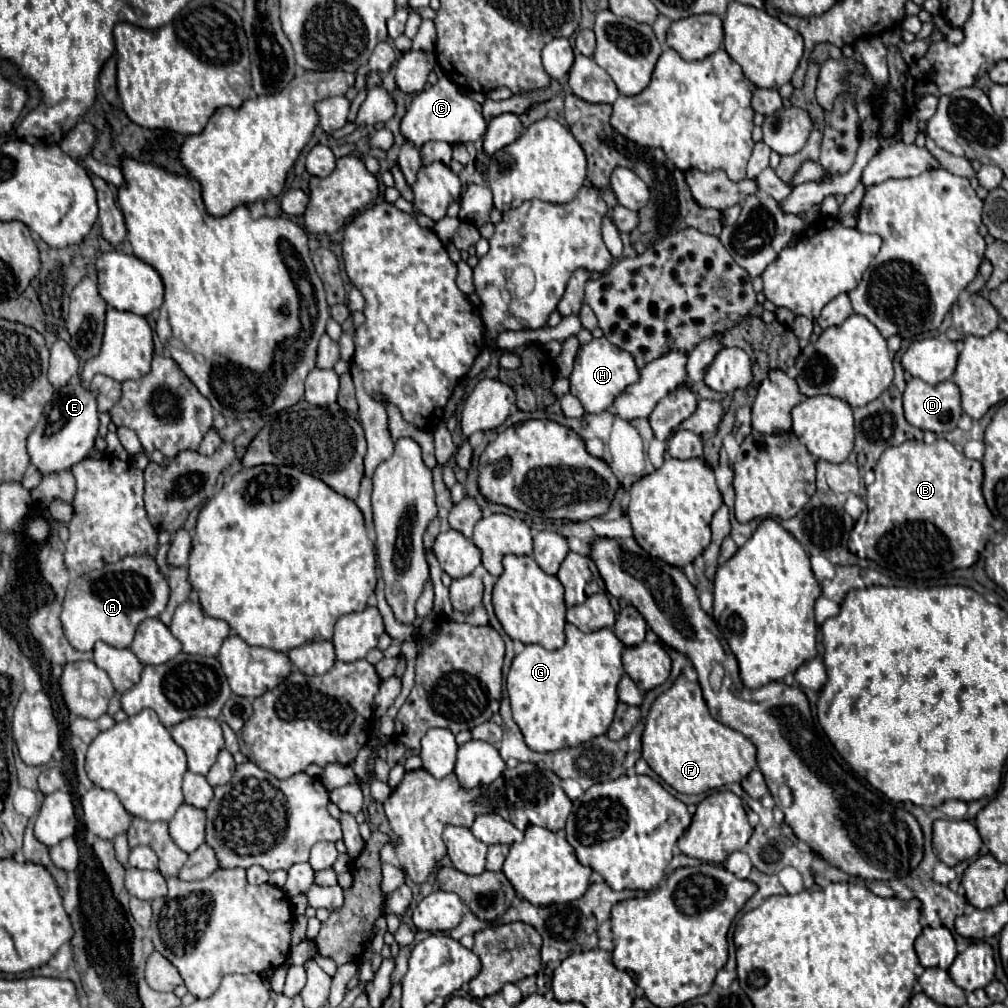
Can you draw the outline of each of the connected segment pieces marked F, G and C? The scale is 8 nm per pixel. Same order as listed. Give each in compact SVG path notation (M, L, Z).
M683 675L673 683L669 691L659 695L651 705L651 711L645 719L645 731L641 735L641 743L643 743L643 759L647 761L647 765L679 793L703 793L709 789L717 789L721 785L739 783L757 765L755 745L745 735L715 721L709 715L705 699L701 697L699 683L689 681Z
M567 623L567 643L563 649L547 651L541 645L525 645L523 653L515 655L507 675L507 693L513 719L519 725L529 749L537 753L549 753L563 747L577 747L593 737L607 733L617 707L617 683L623 675L621 653L623 643L611 629L583 633L575 625Z
M441 77L435 85L417 93L401 121L403 137L413 141L417 147L421 147L425 141L445 141L449 145L469 143L481 139L485 131L487 131L487 121L483 117L481 103L473 101L467 95L461 95L457 85L453 85L453 81L449 81L447 77Z

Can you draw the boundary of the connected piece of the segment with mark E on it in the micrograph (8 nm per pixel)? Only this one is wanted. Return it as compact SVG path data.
M73 377L67 385L55 389L53 399L45 405L43 417L35 425L29 435L27 451L31 455L31 463L43 473L57 473L73 467L77 461L83 461L95 445L97 429L99 429L99 411L97 411L97 391L83 387L83 381Z

